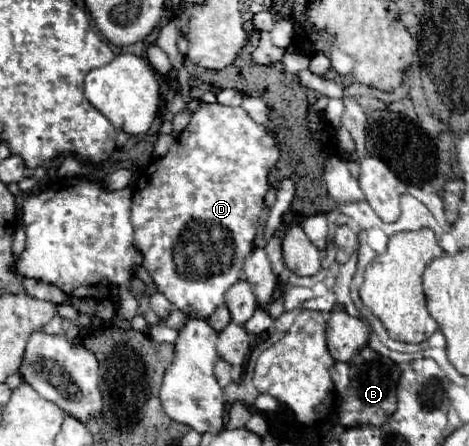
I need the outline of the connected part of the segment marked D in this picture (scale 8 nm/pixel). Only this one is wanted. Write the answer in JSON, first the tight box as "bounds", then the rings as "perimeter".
{"bounds":[131,103,279,319],"perimeter":[[[201,103],[191,115],[189,127],[179,133],[167,155],[147,167],[149,183],[135,185],[131,207],[131,225],[135,229],[133,247],[143,255],[143,267],[157,289],[183,313],[207,319],[223,305],[225,291],[241,279],[243,261],[253,249],[259,215],[265,207],[265,193],[269,189],[267,175],[277,159],[279,147],[275,139],[245,109]]]}

